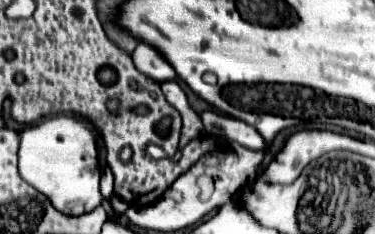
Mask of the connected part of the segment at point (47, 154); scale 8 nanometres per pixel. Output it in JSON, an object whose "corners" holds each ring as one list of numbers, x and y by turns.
{"corners":[[55,116,45,122,33,124,21,132,19,172,25,182,43,192,63,214,79,216,91,212,103,202,99,190,101,170,97,140,97,128,83,116]]}

